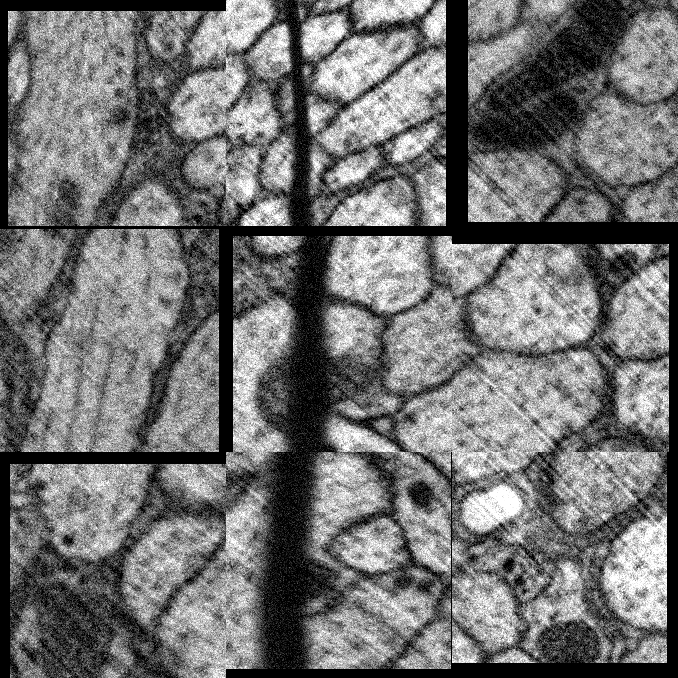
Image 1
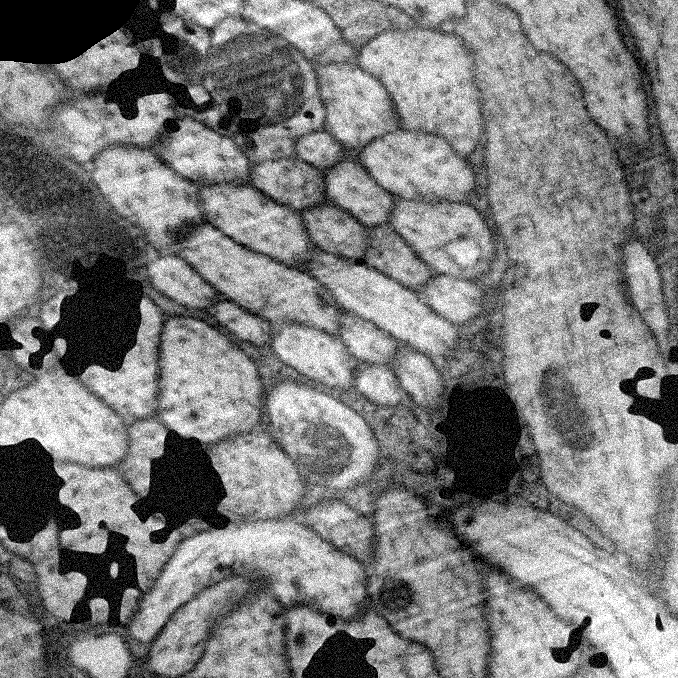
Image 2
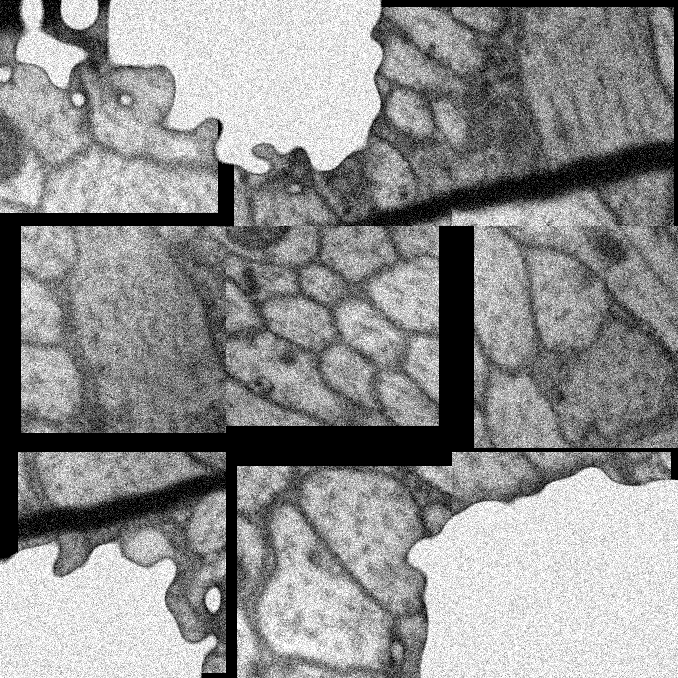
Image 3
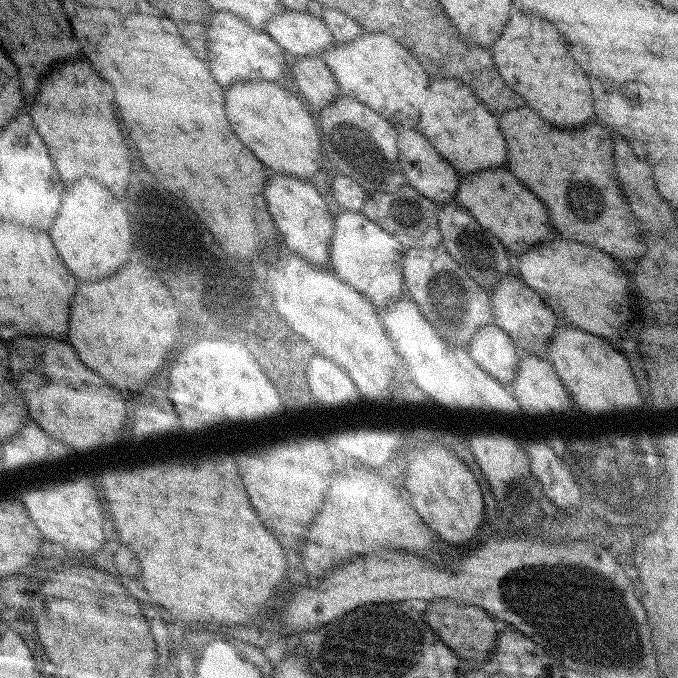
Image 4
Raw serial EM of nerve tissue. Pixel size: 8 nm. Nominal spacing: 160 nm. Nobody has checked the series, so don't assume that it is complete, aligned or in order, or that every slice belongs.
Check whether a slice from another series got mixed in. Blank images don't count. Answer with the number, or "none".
none

